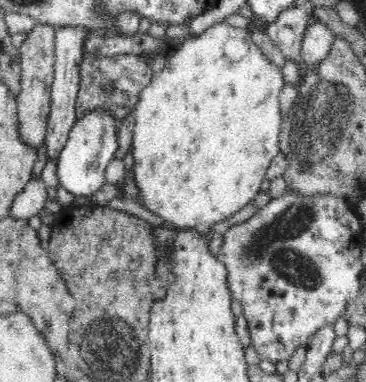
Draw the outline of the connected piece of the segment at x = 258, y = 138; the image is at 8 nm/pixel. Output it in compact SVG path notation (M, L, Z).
M227 22L183 39L166 55L164 68L139 92L133 130L133 166L145 206L182 228L207 227L235 214L260 192L272 159L279 153L284 117L278 98L284 72L252 41L252 28L240 30Z

